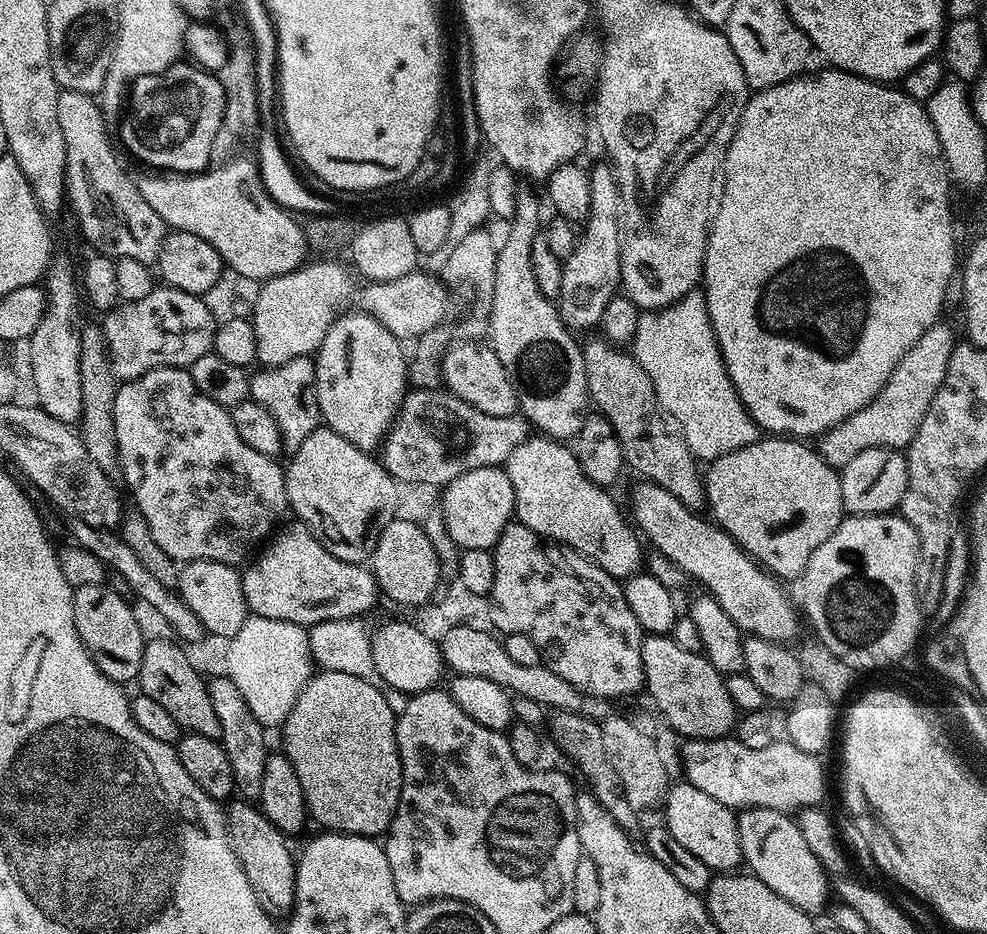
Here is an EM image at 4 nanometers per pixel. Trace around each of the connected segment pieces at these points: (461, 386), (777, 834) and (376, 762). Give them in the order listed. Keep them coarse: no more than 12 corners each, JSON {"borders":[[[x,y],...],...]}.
{"borders":[[[484,342],[439,361],[447,391],[482,414],[510,416],[516,391]],[[789,813],[737,815],[740,854],[774,894],[817,914],[829,873]],[[310,676],[282,725],[307,815],[387,833],[396,717],[362,678]]]}

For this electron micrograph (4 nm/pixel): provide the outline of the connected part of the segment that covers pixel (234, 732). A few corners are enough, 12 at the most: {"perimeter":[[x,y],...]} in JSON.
{"perimeter":[[228,675],[207,681],[236,792],[255,801],[266,729]]}

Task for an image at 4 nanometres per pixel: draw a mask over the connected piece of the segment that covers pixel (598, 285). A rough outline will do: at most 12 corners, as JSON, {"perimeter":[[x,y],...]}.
{"perimeter":[[588,172],[588,218],[563,261],[560,317],[595,329],[620,283],[620,191]]}

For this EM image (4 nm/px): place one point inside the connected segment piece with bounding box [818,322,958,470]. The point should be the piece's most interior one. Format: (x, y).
(890, 420)

